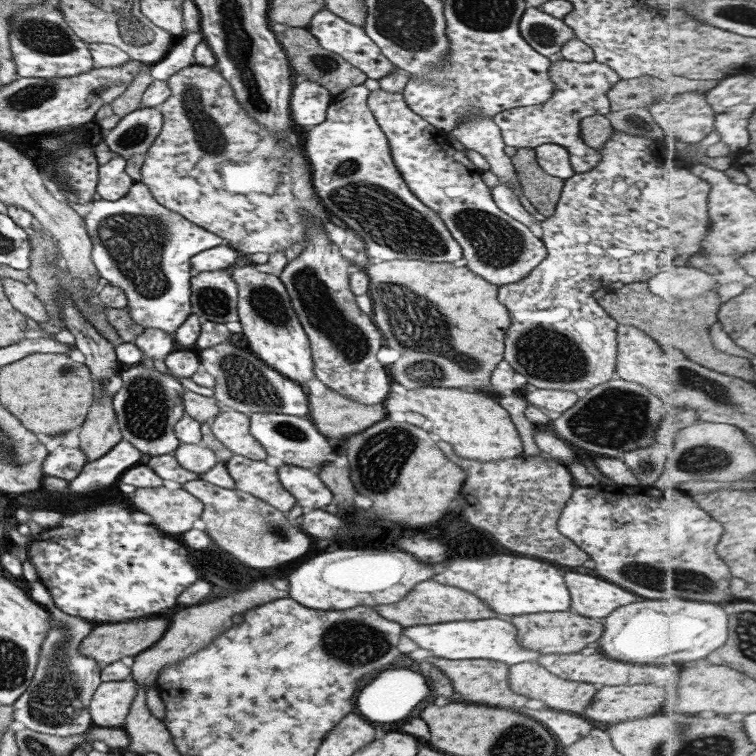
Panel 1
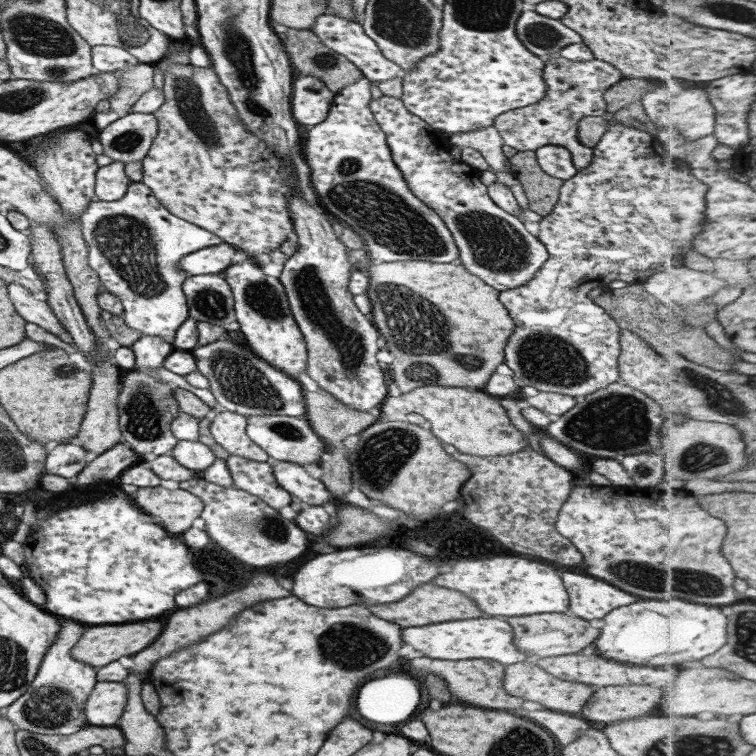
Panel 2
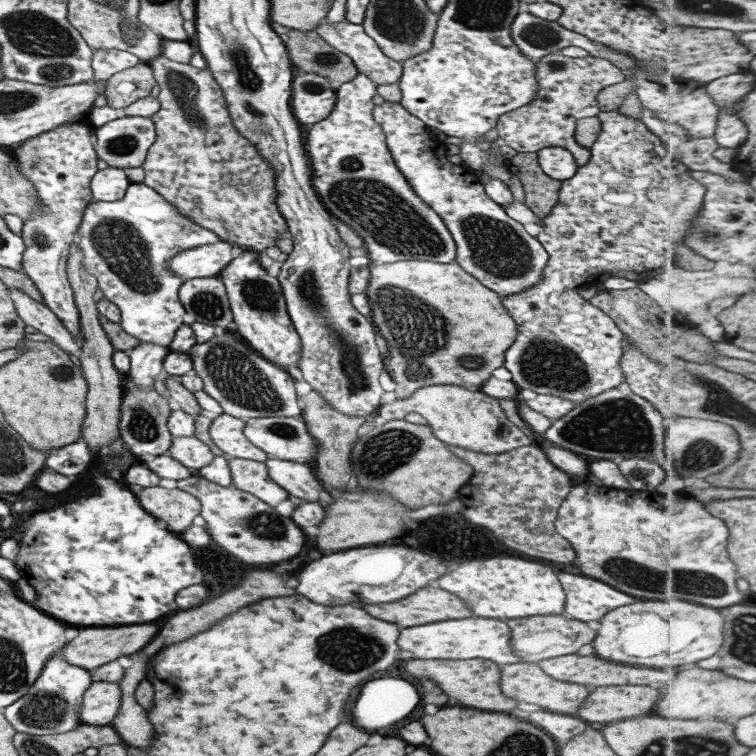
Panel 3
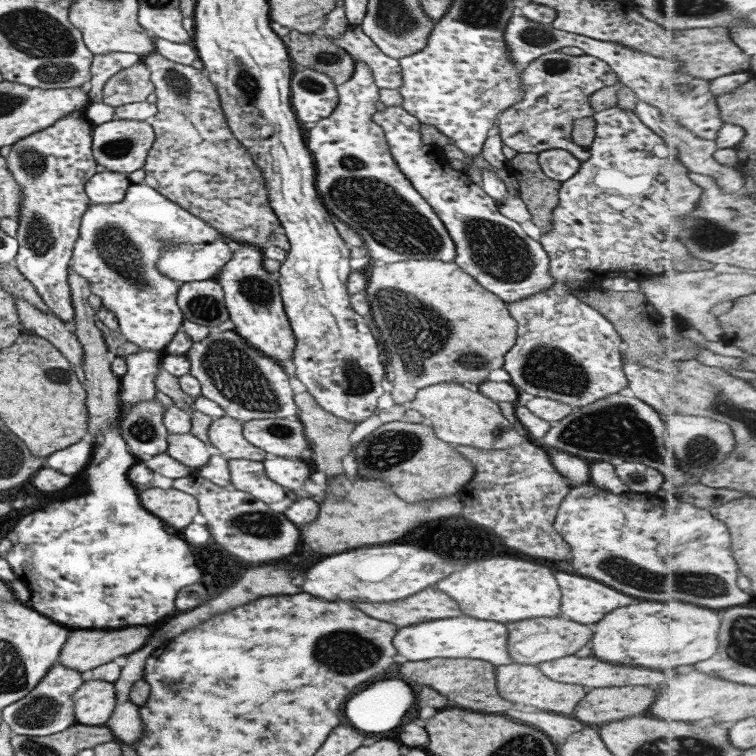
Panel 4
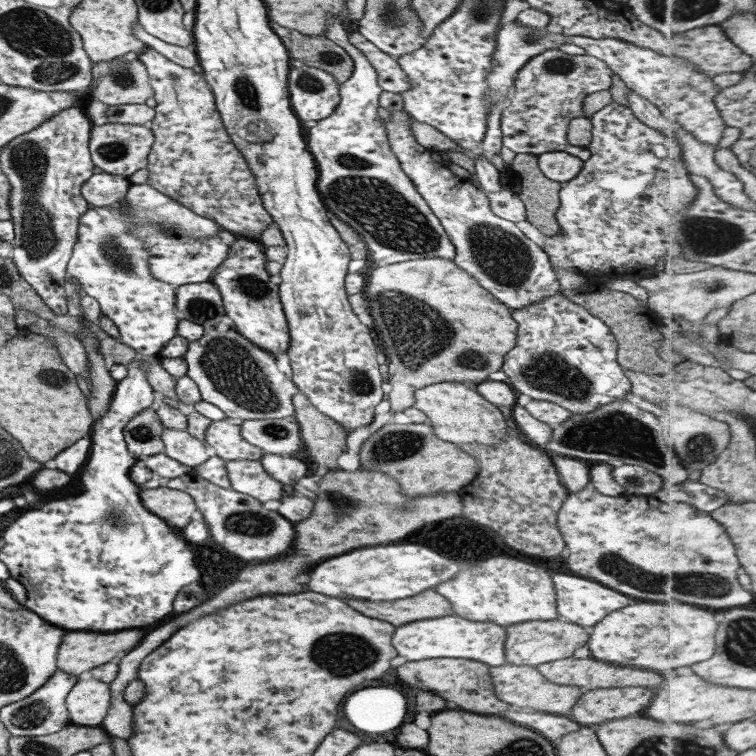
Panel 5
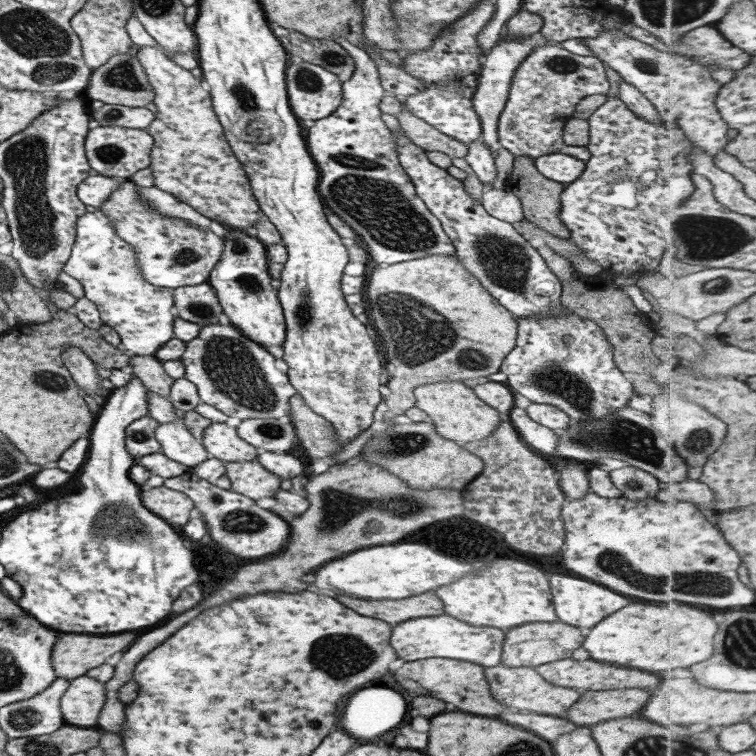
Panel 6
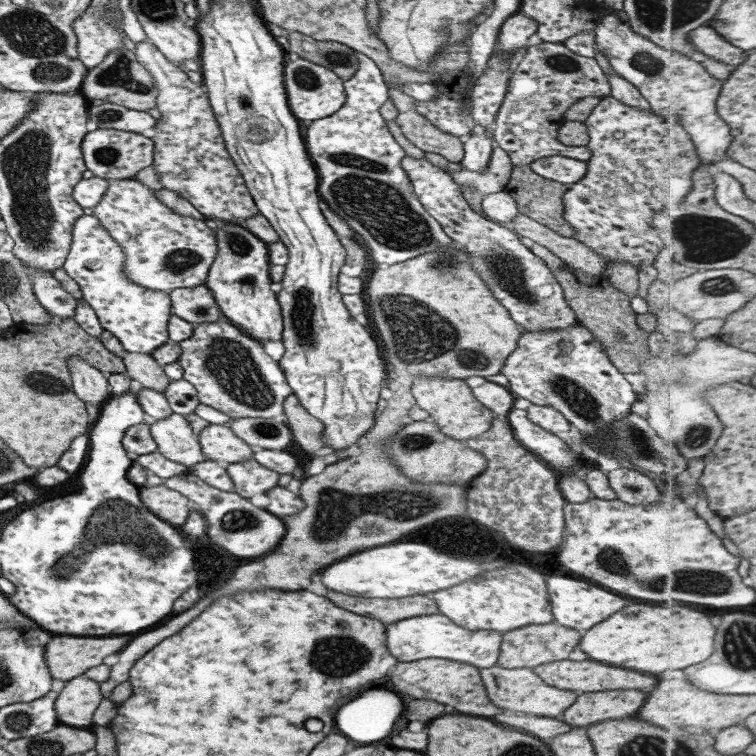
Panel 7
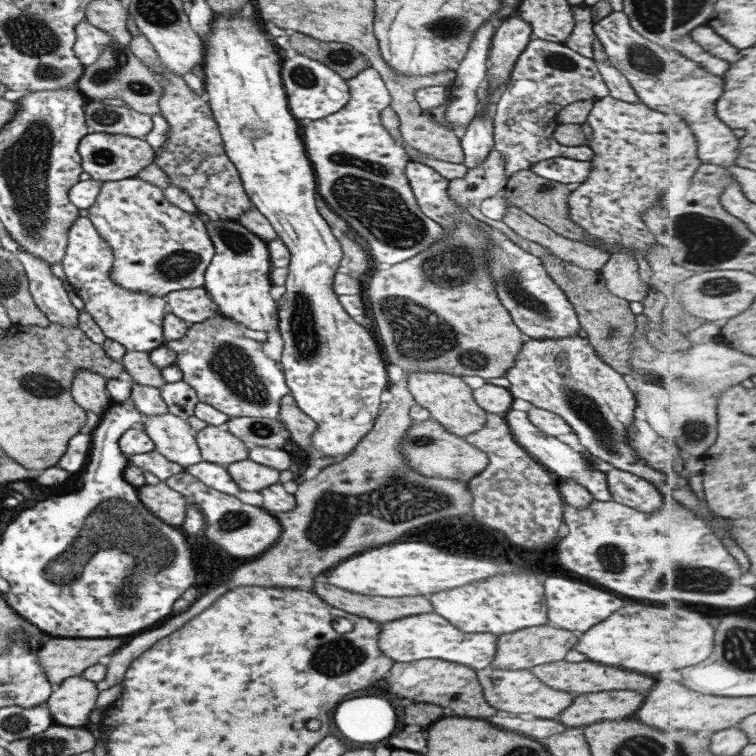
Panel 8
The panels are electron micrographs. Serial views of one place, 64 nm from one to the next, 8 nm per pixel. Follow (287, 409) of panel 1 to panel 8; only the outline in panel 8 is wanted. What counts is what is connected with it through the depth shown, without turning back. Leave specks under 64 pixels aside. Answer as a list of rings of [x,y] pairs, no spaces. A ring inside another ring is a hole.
[[[217,314],[213,319],[189,324],[183,338],[165,342],[165,346],[174,352],[176,357],[173,363],[182,372],[180,379],[193,388],[199,403],[208,404],[230,418],[243,416],[275,419],[281,397],[290,394],[282,368],[261,351],[262,342],[245,339],[243,336],[244,329],[239,324]],[[209,328],[211,339],[205,342],[201,336],[205,336],[205,330]],[[187,338],[202,341],[185,342]]]

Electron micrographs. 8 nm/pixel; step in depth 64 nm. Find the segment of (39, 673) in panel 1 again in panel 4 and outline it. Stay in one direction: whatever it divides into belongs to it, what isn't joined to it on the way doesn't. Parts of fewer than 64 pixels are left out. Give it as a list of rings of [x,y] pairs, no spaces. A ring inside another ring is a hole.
[[[55,662],[27,695],[1,709],[2,719],[15,735],[48,736],[61,732],[76,723],[72,696],[83,683],[80,672]]]

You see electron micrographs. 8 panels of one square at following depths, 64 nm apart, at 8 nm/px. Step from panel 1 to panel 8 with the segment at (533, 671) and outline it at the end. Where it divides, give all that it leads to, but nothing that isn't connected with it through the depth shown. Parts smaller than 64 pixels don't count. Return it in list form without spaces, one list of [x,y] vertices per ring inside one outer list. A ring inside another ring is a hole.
[[[489,666],[476,671],[476,677],[483,688],[483,696],[489,706],[505,712],[515,712],[515,714],[532,714],[539,718],[551,718],[557,720],[559,712],[565,710],[571,704],[571,696],[567,692],[557,692],[557,689],[549,688],[543,684],[528,669],[509,670],[496,669]]]

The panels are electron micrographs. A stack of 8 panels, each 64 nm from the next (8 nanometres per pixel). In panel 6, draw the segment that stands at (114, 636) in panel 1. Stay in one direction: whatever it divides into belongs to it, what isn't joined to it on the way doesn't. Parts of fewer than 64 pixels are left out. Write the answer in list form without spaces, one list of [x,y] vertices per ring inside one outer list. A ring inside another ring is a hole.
[[[135,632],[113,636],[62,633],[52,648],[52,665],[56,677],[71,680],[103,664],[111,654],[125,650],[135,640]]]

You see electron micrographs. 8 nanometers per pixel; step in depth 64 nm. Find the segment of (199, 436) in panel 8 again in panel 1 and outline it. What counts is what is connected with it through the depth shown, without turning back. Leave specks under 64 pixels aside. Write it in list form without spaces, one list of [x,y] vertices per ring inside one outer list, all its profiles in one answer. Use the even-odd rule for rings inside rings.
[[[233,410],[217,413],[210,429],[231,454],[249,460],[265,460],[264,448],[249,434],[248,415]]]

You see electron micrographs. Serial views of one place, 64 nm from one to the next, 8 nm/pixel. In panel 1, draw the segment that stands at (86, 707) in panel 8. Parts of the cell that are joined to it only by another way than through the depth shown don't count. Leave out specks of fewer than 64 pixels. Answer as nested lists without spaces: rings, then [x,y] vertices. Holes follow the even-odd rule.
[[[131,678],[100,682],[88,706],[92,728],[121,728],[135,695],[136,683]]]

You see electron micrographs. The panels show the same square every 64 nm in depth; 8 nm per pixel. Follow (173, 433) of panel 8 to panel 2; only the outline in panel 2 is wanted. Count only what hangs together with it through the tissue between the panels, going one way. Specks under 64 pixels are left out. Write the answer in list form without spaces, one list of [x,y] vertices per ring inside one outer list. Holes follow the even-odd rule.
[[[177,440],[171,449],[171,456],[183,468],[197,473],[211,466],[211,463],[216,459],[211,449],[198,440]]]

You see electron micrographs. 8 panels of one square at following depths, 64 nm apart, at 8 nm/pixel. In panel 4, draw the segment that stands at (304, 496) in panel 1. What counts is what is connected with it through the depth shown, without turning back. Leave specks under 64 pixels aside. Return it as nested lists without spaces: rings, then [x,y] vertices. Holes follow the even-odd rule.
[[[267,456],[262,460],[265,474],[285,490],[300,495],[303,482],[309,478],[309,467],[302,460],[289,460],[277,456]]]

